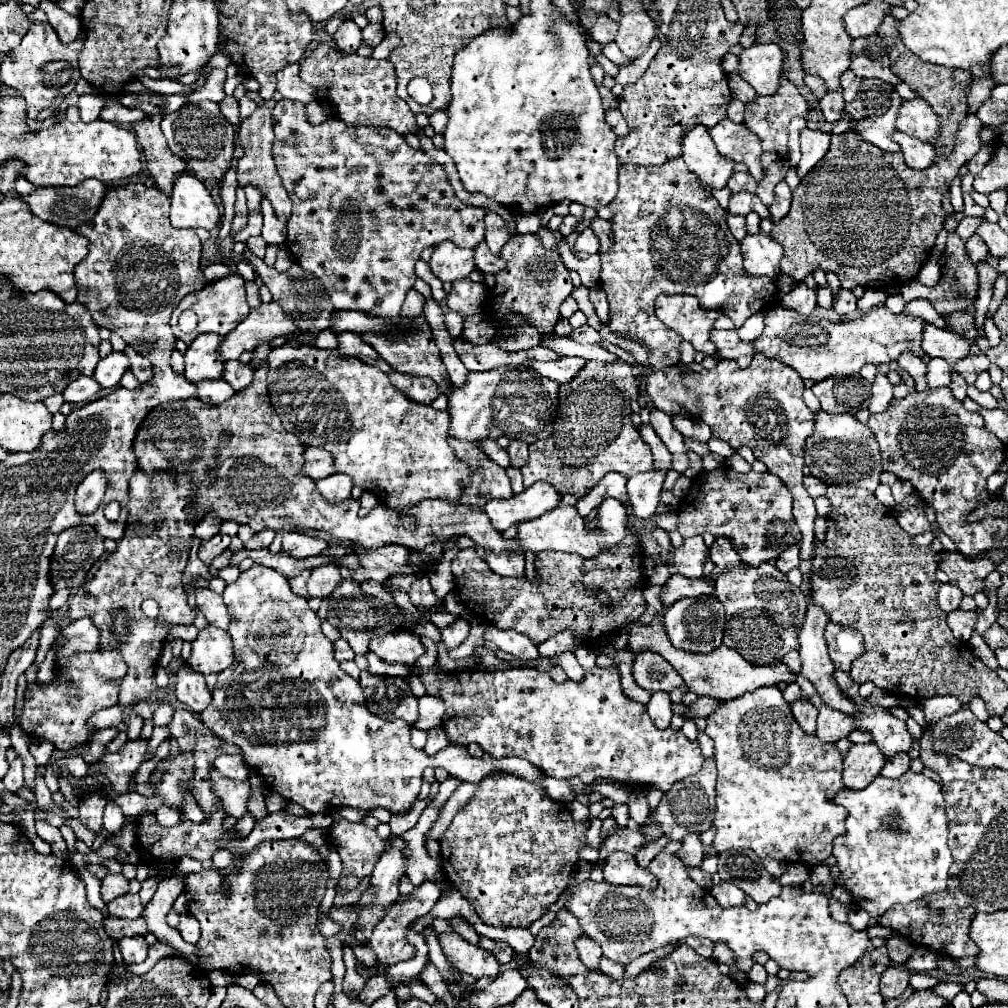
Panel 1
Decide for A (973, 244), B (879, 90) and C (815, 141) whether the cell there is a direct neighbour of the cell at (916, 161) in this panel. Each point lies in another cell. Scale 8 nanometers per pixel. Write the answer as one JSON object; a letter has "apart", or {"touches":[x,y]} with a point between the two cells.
{"A":"apart","B":"apart","C":"apart"}

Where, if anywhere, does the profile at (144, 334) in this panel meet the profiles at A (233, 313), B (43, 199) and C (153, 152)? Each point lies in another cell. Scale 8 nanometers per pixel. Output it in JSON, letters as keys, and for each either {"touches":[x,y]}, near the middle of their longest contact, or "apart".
{"A":{"touches":[182,299]},"B":{"touches":[97,210]},"C":{"touches":[161,189]}}

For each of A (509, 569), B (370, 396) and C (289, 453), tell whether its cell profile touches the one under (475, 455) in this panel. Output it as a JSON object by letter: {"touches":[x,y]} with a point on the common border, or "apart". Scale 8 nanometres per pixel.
{"A":"apart","B":{"touches":[462,462]},"C":{"touches":[469,506]}}

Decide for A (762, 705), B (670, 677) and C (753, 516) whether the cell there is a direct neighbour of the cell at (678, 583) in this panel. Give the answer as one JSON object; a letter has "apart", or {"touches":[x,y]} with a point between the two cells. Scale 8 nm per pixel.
{"A":"apart","B":"apart","C":"apart"}

